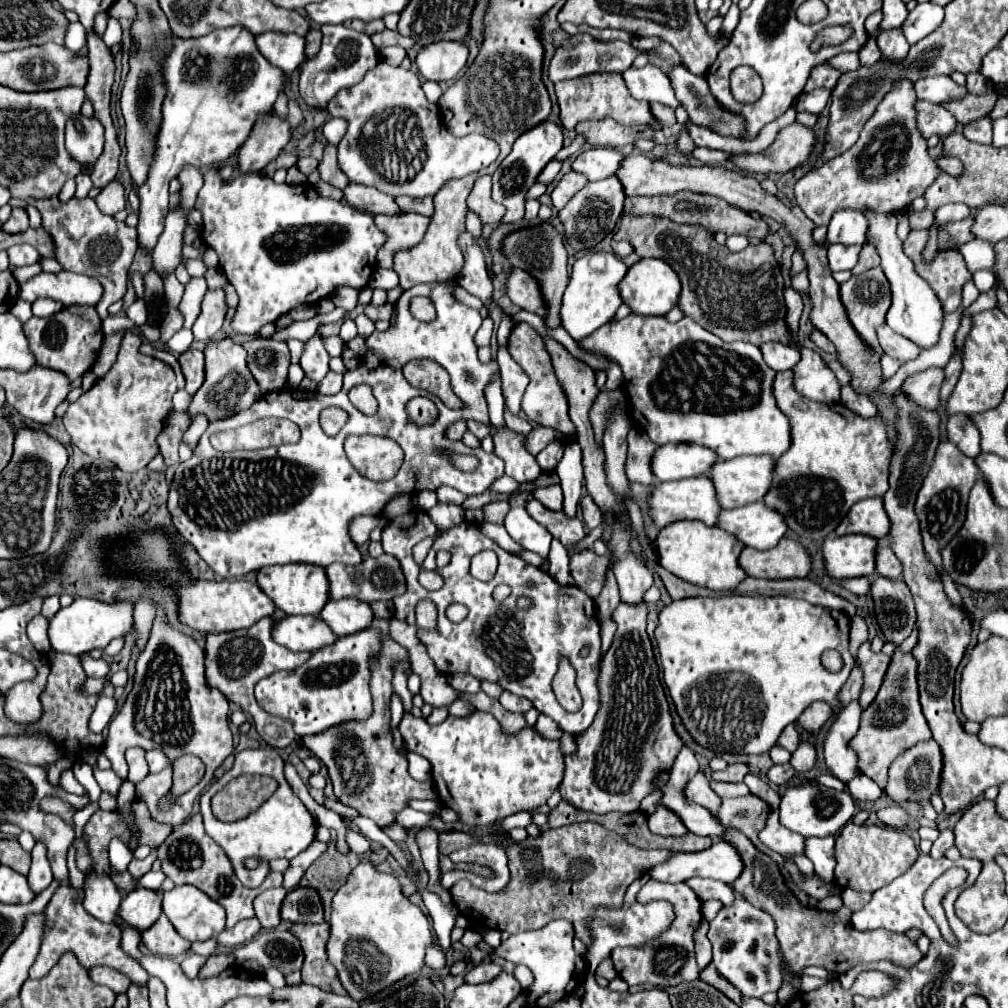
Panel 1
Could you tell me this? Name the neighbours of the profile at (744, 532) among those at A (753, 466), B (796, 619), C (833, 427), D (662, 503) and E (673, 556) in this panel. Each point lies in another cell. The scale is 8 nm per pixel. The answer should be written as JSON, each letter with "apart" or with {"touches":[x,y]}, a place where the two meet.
{"A":{"touches":[743,505]},"B":"apart","C":{"touches":[779,512]},"D":{"touches":[718,517]},"E":{"touches":[732,533]}}

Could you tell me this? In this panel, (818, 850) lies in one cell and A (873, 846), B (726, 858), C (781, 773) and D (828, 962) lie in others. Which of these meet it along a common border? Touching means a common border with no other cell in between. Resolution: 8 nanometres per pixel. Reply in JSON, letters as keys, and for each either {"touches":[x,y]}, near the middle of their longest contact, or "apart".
{"A":{"touches":[834,859]},"B":"apart","C":"apart","D":"apart"}

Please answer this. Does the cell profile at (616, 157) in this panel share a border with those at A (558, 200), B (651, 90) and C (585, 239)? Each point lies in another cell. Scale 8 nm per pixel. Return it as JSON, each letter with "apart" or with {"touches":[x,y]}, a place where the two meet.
{"A":{"touches":[581,174]},"B":"apart","C":{"touches":[602,178]}}

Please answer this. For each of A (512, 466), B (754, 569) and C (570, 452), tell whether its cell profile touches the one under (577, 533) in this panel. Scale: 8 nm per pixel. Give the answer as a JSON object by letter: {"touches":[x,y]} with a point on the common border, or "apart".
{"A":"apart","B":"apart","C":{"touches":[567,515]}}

